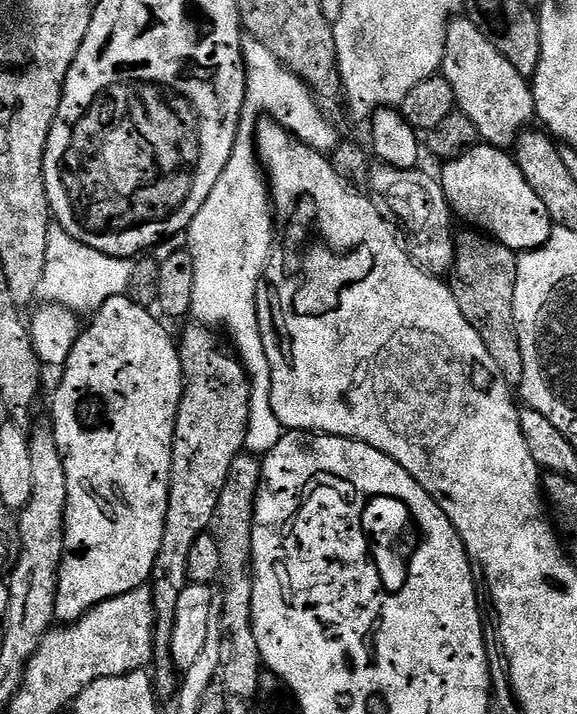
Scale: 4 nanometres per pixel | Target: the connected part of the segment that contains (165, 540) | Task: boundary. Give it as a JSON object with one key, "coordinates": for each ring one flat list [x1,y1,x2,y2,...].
{"coordinates":[[189,323,189,328,178,336,180,361,184,371,184,389,181,392,180,405,174,426,174,442,172,443,172,473,168,487,168,505,166,506,166,530,162,530,162,546,158,550,158,558,154,558,154,570,150,587,152,601,156,611,156,629,152,631,152,658,154,661,154,687,157,697,175,697,178,691,178,669,172,664,170,654,170,638,174,634,174,614,178,610,178,594,190,583,186,574,186,557,190,554,190,546,194,538,209,531,214,518,214,506,218,506,218,498,222,494,222,486,226,486,226,478,230,474,230,466,236,456,245,451,244,439,250,418,250,386,248,371,240,363,239,355,230,351,217,333,203,324]]}

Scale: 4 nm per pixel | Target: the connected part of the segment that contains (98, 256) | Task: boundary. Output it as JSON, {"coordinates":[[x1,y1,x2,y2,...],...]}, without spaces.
{"coordinates":[[59,226,48,229,46,260,36,287,37,297,49,304,61,304,77,314,94,314,110,298,128,291,133,261,122,256,107,256,90,246,80,244]]}

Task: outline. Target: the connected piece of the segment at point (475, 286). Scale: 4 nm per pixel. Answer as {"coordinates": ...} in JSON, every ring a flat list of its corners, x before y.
{"coordinates":[[464,231,468,232,456,236,456,261,450,273,454,302,458,302,458,310,466,314,466,322,470,322,482,342,486,342,486,350,490,350,490,358,494,358,504,381,509,386,518,386,522,382,524,363,514,322,517,253,479,231]]}

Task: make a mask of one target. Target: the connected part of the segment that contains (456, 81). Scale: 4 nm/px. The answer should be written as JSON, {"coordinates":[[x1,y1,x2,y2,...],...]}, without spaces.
{"coordinates":[[467,18,449,19,442,75,453,87,456,108,474,122,477,137,483,143,493,148,511,149,521,132,531,125,528,123,533,123,536,103,529,81,494,50,486,34]]}

